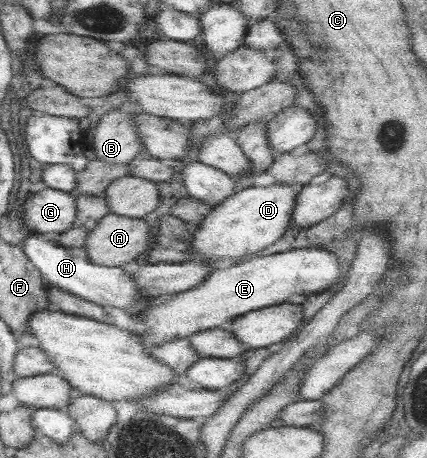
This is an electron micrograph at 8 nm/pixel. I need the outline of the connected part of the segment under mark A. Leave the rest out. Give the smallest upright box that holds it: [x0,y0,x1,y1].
[55,213,148,267]

